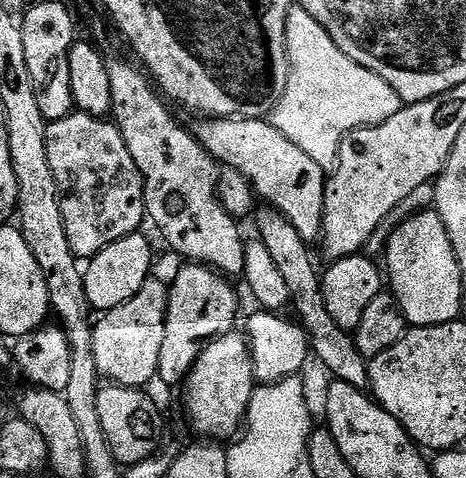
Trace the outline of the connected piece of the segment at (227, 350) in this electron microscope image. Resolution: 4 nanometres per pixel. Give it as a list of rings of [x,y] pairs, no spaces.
[[[242,333],[222,334],[208,342],[187,376],[187,391],[183,394],[183,402],[188,406],[187,418],[199,433],[198,437],[203,440],[234,439],[244,425],[256,385],[251,348]]]

